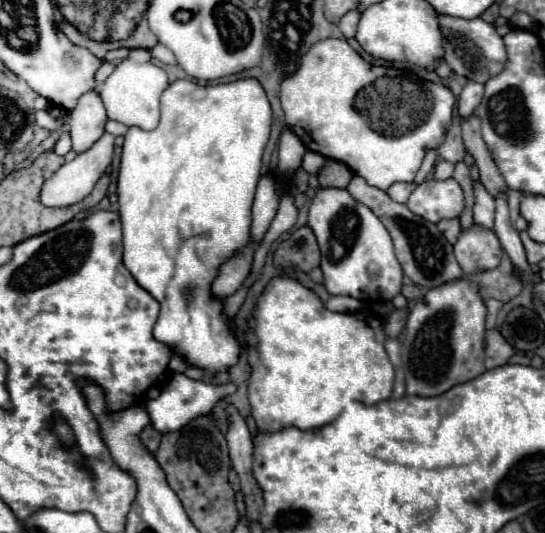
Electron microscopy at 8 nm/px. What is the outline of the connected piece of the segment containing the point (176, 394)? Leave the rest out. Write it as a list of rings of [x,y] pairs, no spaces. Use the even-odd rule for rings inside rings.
[[[176,373],[170,383],[166,385],[166,389],[160,393],[158,399],[148,401],[148,413],[150,413],[150,421],[152,425],[160,431],[160,433],[168,433],[168,431],[178,431],[182,429],[186,423],[190,423],[192,419],[210,413],[210,409],[224,397],[228,397],[230,393],[234,393],[234,385],[212,385],[206,381],[194,381],[190,377],[186,377],[184,373]]]

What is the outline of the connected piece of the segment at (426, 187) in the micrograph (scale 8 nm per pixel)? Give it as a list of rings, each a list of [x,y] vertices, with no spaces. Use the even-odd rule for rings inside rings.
[[[452,177],[444,181],[428,179],[414,189],[406,205],[426,221],[438,223],[442,219],[460,217],[464,211],[464,193]]]

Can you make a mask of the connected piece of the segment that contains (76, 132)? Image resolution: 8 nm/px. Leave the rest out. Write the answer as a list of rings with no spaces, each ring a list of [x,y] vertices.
[[[98,91],[84,93],[78,99],[74,111],[64,113],[62,121],[68,133],[72,135],[72,149],[76,153],[84,153],[92,143],[96,143],[102,137],[104,125],[108,121]]]

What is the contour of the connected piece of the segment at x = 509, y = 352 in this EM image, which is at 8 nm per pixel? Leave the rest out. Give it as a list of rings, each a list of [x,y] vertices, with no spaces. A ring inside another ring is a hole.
[[[488,329],[486,331],[486,369],[506,365],[512,355],[514,355],[514,349],[510,347],[510,343],[506,343],[500,331]]]

